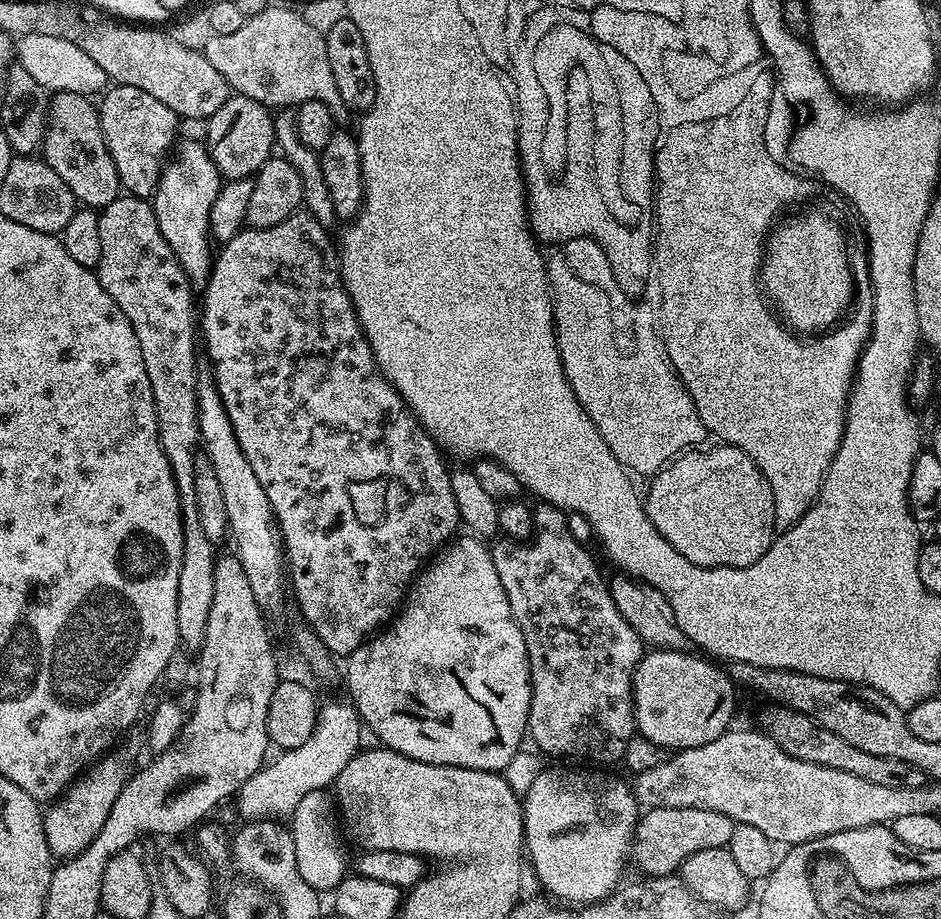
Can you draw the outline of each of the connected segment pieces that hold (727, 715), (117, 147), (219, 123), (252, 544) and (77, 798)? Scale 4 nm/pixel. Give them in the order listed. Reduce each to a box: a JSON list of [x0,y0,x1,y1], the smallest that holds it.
[[632,648,737,750],[98,84,177,198],[206,94,276,181],[198,374,286,618],[43,755,130,858]]

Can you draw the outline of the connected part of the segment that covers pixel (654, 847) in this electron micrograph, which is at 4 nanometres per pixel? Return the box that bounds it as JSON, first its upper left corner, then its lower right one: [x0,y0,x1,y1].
[634,808,736,877]

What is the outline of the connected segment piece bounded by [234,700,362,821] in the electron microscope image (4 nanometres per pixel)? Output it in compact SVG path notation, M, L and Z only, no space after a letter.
M332 700L329 704L321 703L310 738L306 738L302 746L281 751L280 757L273 764L272 761L265 763L254 775L246 778L234 797L234 805L244 815L243 819L249 821L291 817L298 802L302 802L306 794L335 785L338 774L346 770L346 762L353 760L357 752L361 751L360 728L362 729L360 713L351 703L343 704L340 700Z

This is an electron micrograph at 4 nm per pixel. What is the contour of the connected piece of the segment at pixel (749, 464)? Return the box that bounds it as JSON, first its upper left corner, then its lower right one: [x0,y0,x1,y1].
[644,448,776,568]

